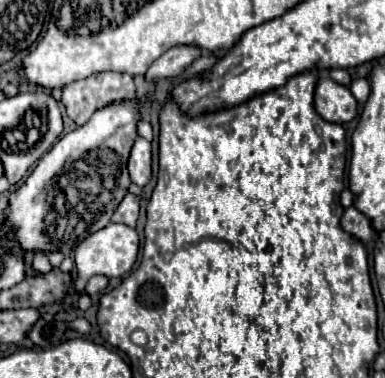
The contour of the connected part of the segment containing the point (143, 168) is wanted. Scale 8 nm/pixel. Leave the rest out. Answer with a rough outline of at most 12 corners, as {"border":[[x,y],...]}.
{"border":[[137,138],[129,156],[131,182],[151,178],[151,142]]}

